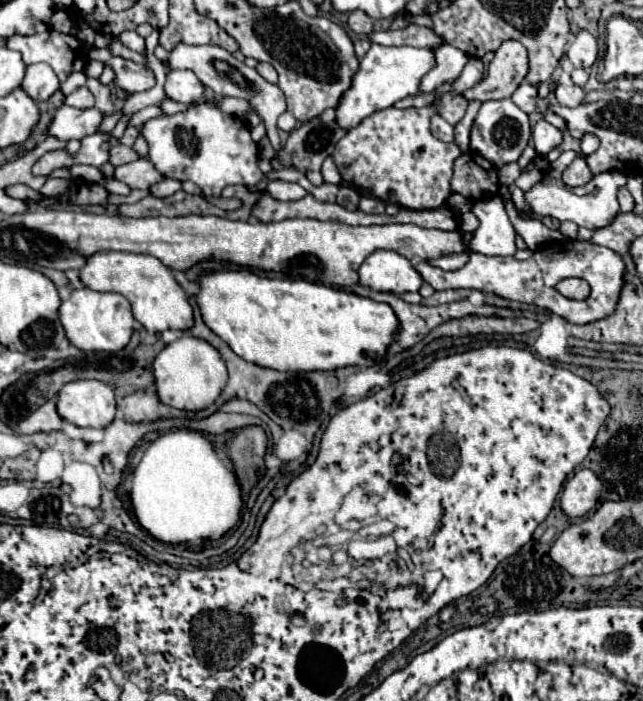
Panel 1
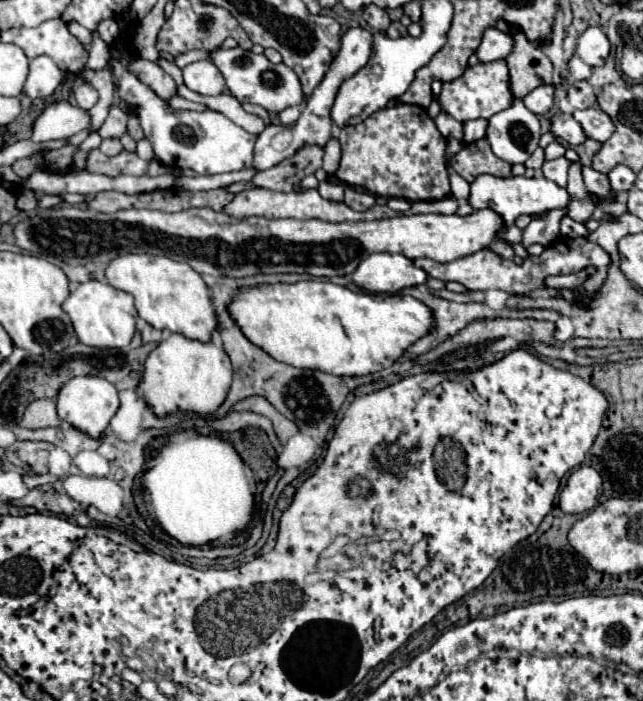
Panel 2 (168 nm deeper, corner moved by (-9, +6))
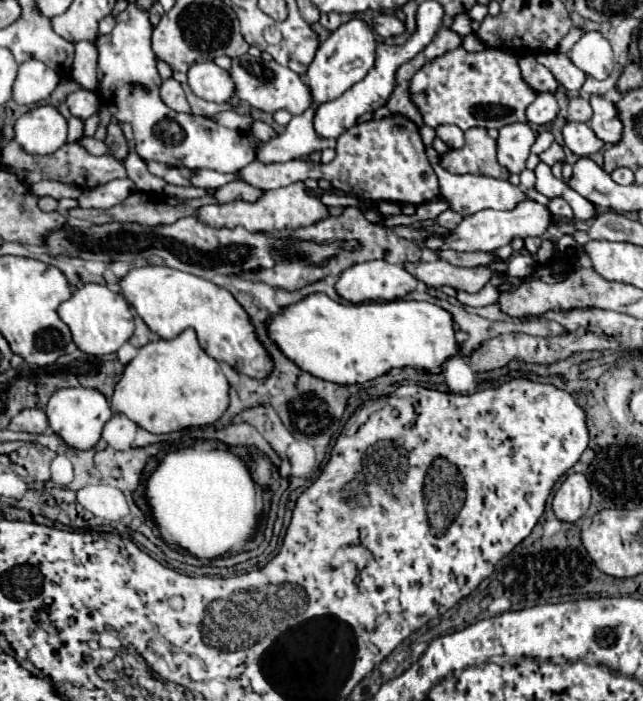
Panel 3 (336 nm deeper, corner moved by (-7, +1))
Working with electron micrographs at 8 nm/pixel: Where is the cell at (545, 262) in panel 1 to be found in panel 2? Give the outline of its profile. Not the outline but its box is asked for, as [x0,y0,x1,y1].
[413,238,611,306]

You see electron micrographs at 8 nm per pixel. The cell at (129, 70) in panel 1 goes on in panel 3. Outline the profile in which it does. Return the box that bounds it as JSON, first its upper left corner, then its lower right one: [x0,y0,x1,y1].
[161,79,191,113]

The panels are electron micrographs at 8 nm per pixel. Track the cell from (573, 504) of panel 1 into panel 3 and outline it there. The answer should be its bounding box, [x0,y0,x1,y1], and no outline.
[553,473,591,521]

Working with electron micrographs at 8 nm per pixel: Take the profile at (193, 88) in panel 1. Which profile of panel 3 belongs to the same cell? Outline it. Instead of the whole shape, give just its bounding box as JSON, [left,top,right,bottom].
[187,61,235,103]

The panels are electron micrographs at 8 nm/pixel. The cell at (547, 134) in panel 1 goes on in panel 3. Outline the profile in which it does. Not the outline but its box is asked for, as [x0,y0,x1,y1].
[563,121,605,157]

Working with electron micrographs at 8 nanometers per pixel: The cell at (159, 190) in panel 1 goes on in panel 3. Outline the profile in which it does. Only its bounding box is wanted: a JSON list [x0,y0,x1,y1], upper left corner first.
[31,181,81,199]

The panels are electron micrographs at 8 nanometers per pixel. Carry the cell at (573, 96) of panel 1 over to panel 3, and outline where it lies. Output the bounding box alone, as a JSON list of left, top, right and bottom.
[569,97,591,123]

